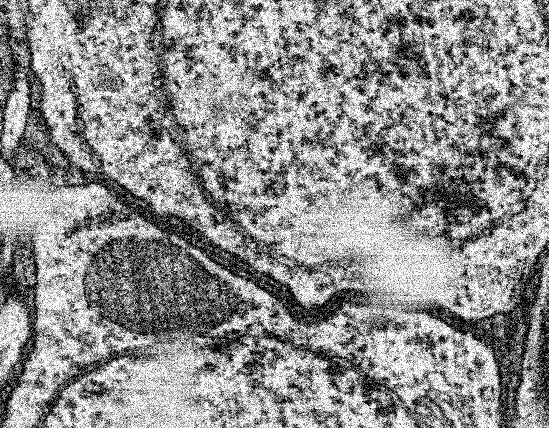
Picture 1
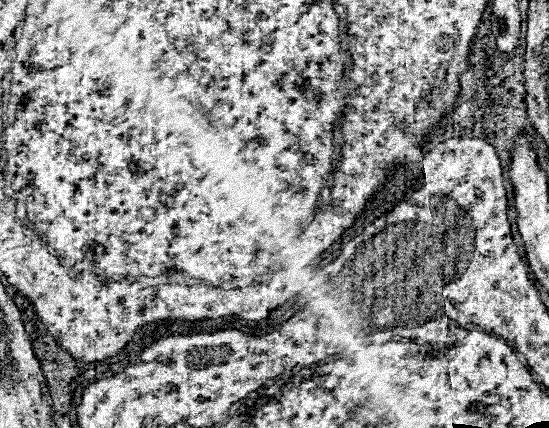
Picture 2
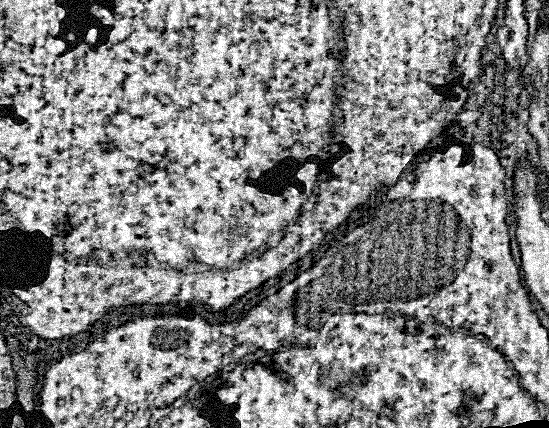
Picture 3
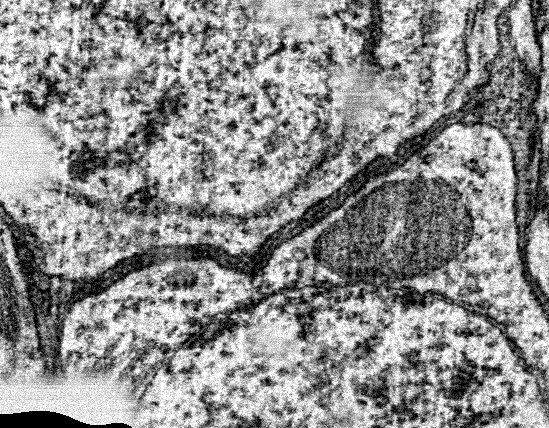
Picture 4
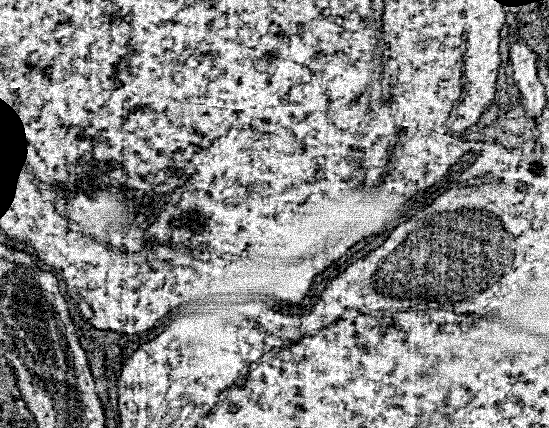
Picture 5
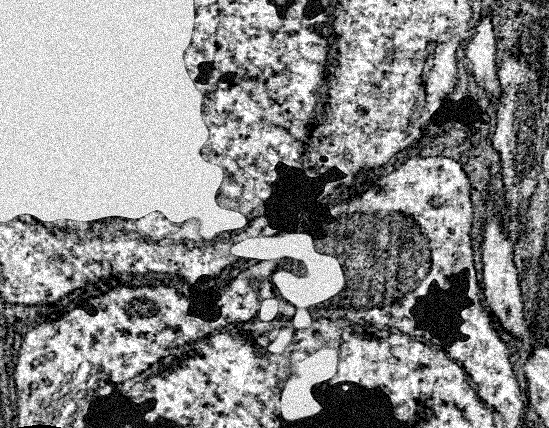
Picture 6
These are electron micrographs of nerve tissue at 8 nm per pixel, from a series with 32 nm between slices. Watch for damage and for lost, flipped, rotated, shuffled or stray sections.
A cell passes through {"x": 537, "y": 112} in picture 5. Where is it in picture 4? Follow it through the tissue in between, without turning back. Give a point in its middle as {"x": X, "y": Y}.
{"x": 521, "y": 18}

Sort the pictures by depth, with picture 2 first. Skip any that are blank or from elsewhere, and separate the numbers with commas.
2, 3, 6, 4, 1, 5

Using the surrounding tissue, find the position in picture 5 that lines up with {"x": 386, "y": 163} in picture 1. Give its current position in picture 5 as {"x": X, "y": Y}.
{"x": 199, "y": 163}

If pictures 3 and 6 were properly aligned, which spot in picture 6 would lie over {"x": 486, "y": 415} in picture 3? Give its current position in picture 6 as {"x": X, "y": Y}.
{"x": 441, "y": 426}

